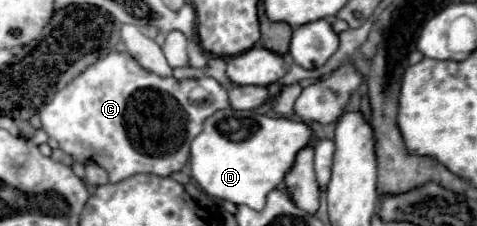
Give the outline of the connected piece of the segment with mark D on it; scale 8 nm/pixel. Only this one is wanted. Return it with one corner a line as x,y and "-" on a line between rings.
217,110
205,120
203,132
191,144
191,176
209,196
263,210
267,194
283,182
295,154
309,142
311,130
303,122
255,114
253,110

